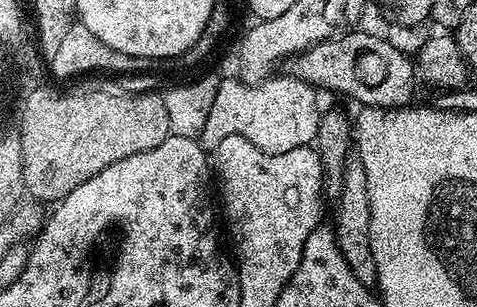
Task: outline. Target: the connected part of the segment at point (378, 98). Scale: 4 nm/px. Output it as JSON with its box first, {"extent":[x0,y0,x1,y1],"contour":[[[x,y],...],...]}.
{"extent":[287,29,419,109],"contour":[[[353,29],[335,39],[324,39],[306,51],[301,51],[287,60],[288,74],[301,79],[314,89],[322,91],[342,91],[349,99],[373,109],[405,109],[410,106],[413,94],[419,84],[419,71],[414,60],[406,52],[399,50],[384,34],[372,35],[369,31]]]}

